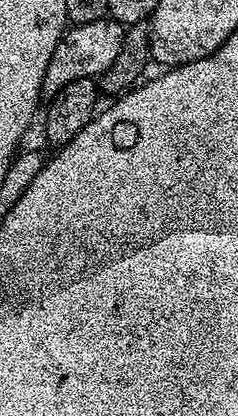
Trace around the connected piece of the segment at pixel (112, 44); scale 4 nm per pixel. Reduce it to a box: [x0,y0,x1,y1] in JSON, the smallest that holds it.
[39,16,126,104]

